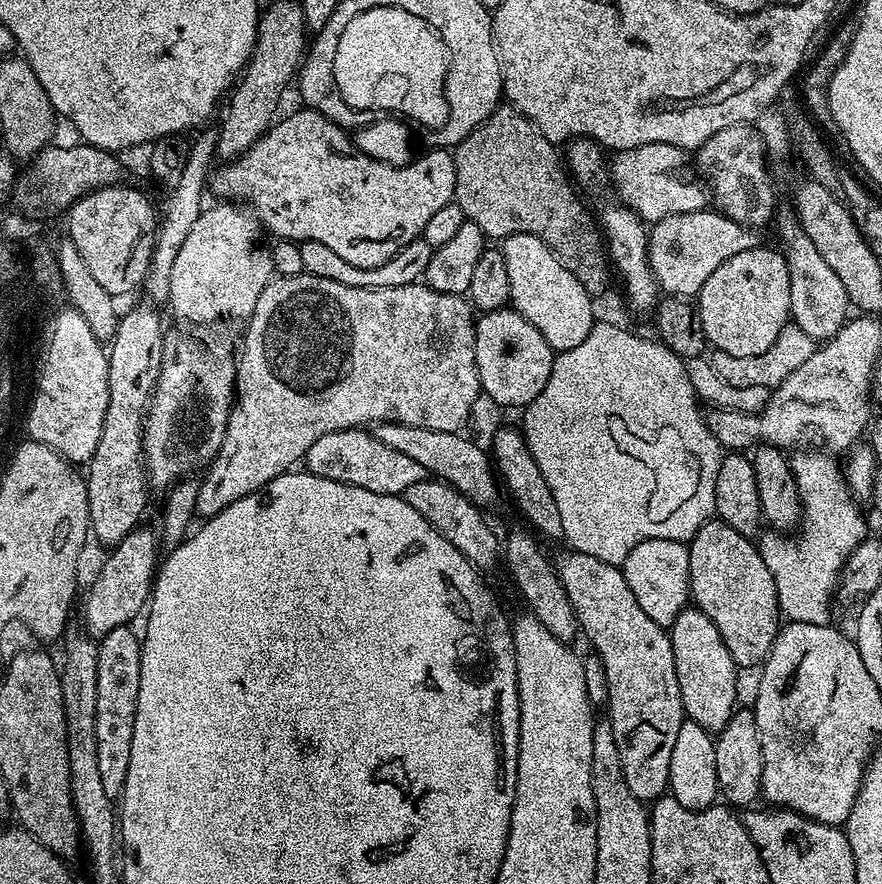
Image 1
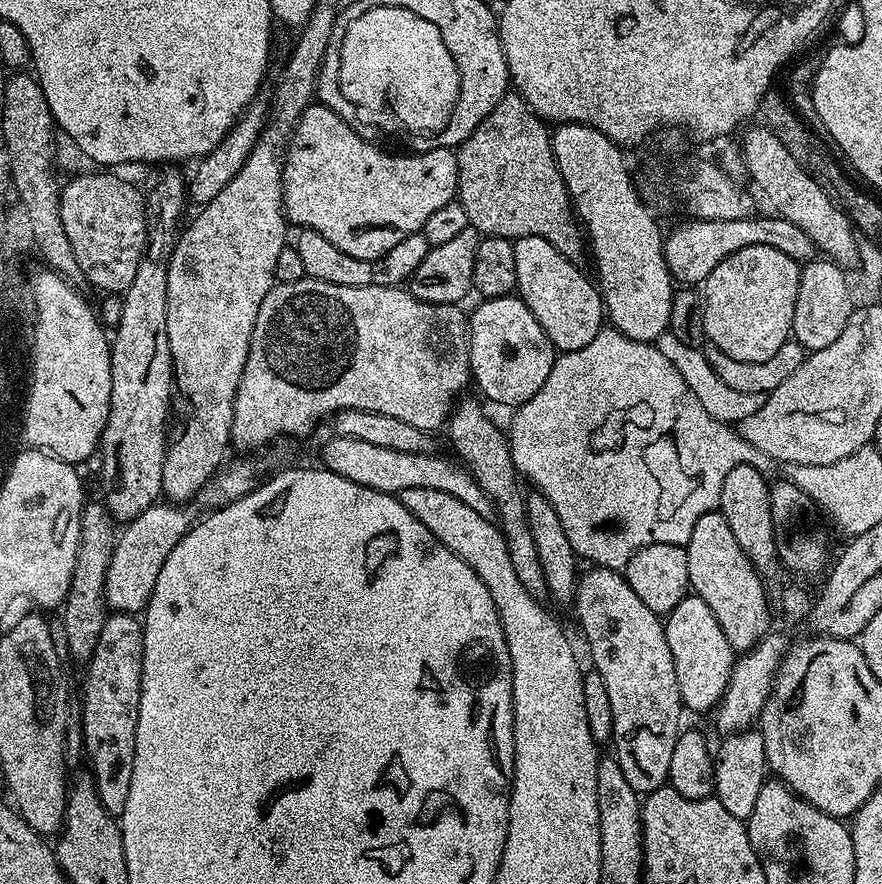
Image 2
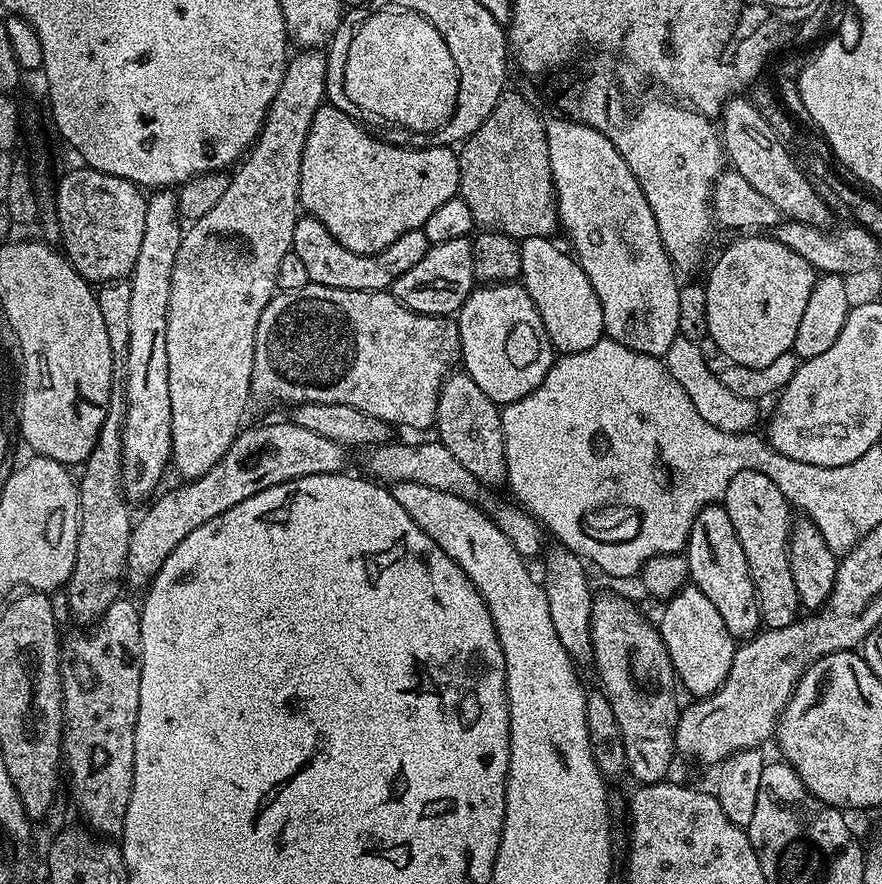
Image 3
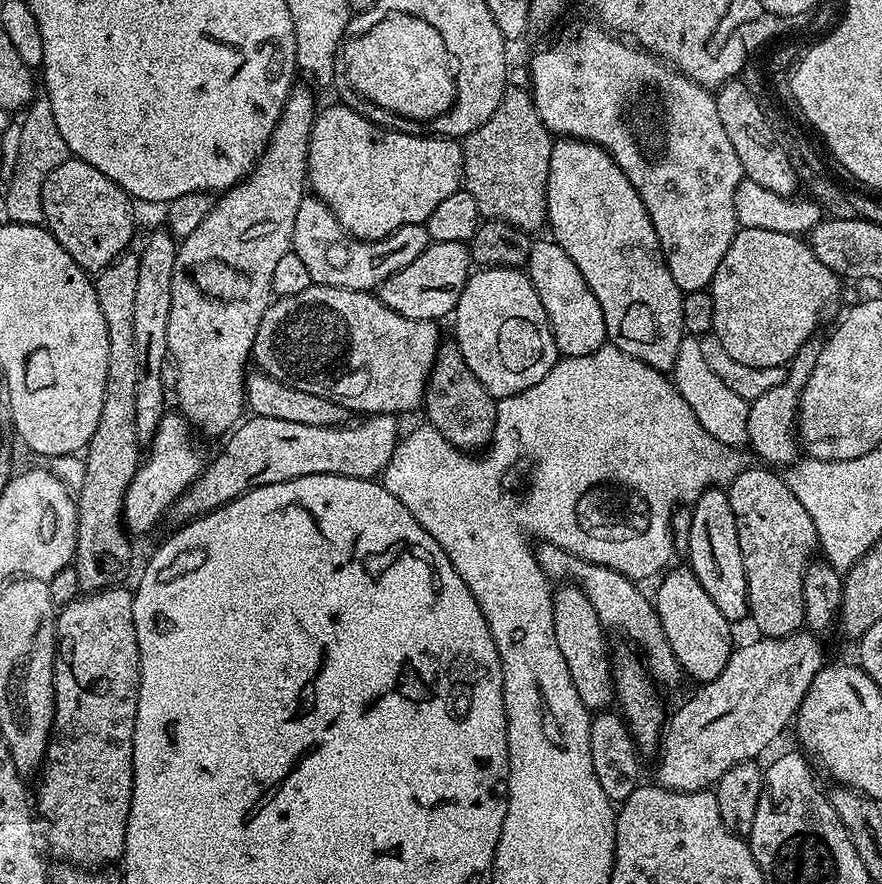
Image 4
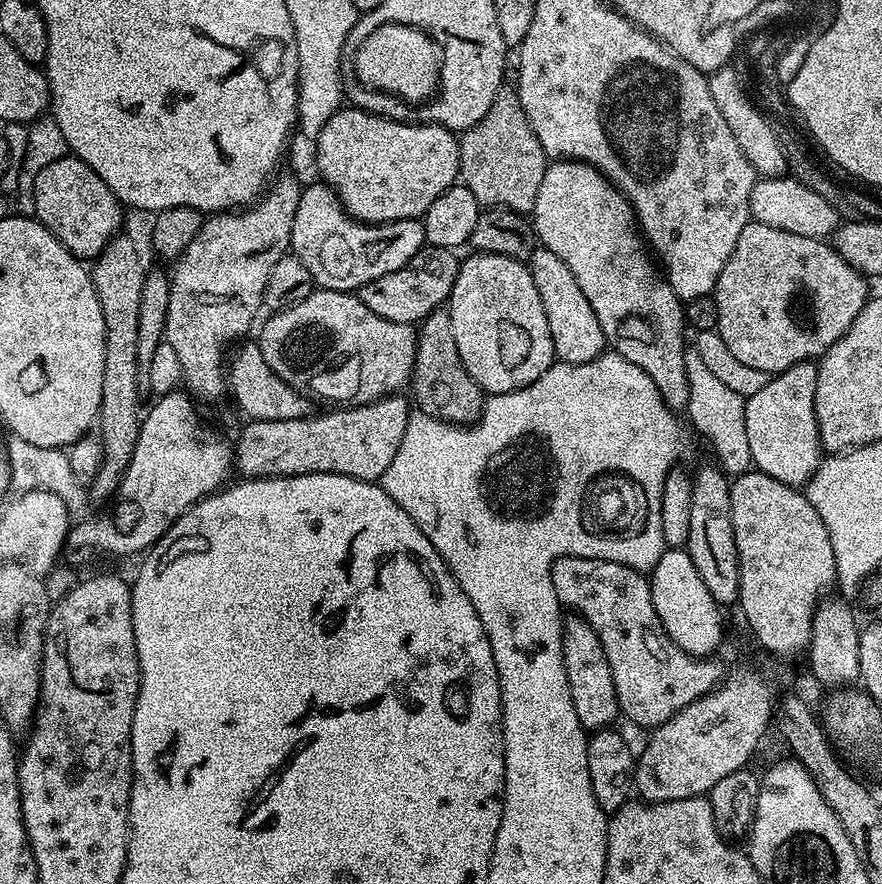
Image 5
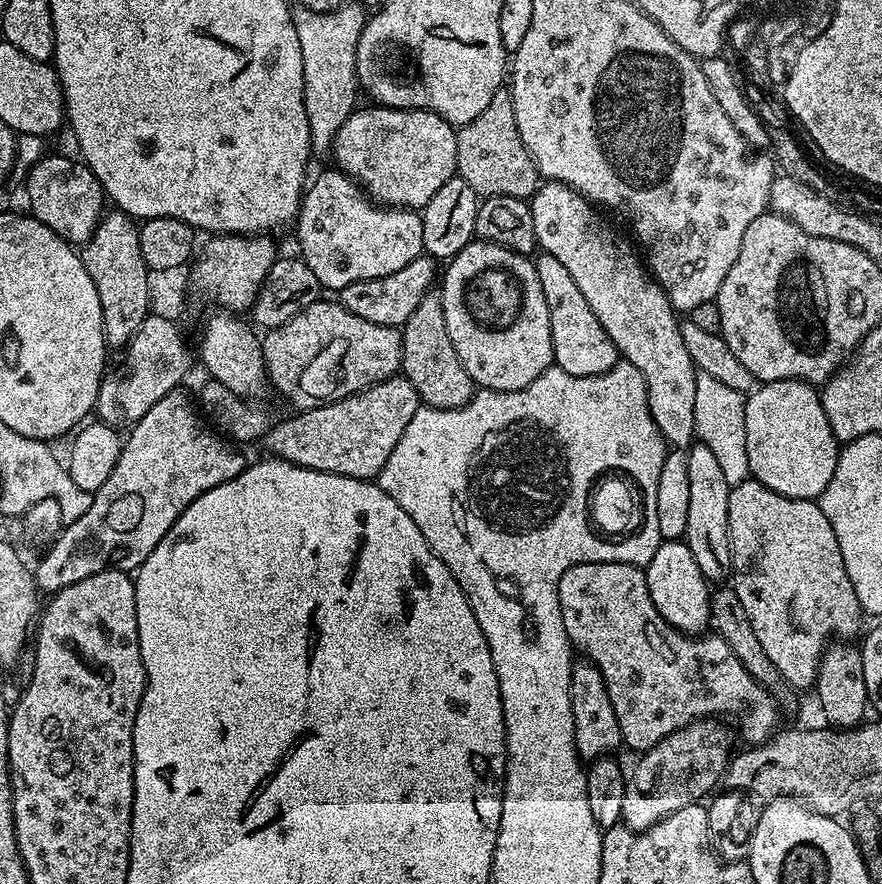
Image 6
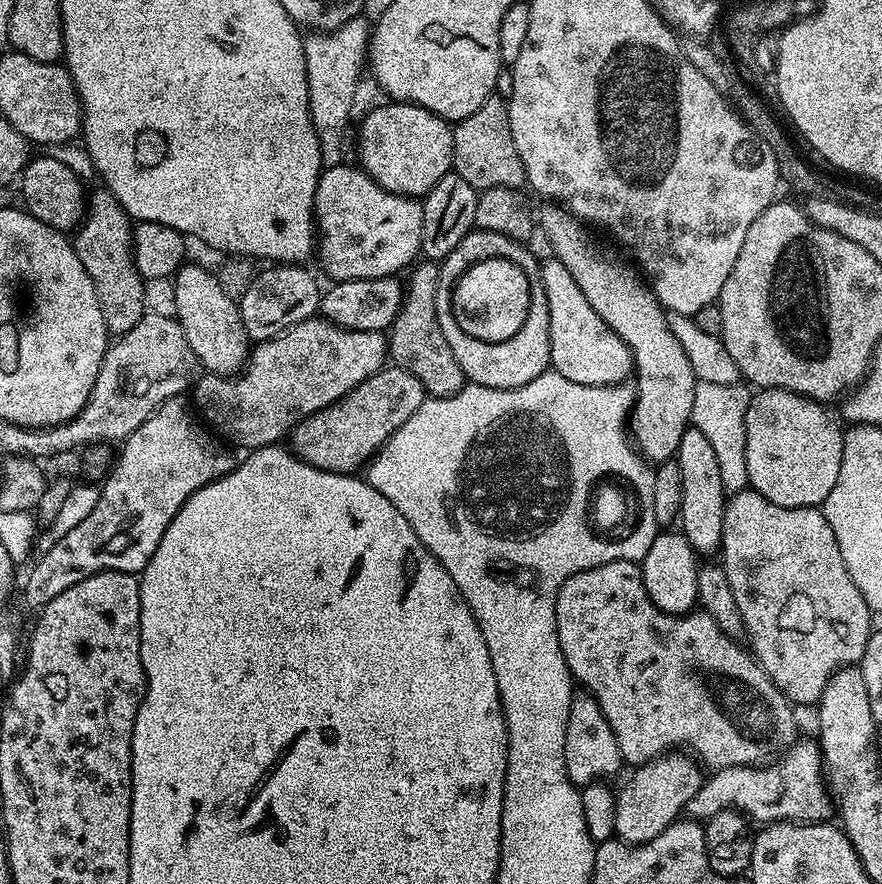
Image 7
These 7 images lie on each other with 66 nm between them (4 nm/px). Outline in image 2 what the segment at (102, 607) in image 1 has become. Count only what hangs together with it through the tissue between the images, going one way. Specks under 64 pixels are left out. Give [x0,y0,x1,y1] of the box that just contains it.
[104,502,194,614]

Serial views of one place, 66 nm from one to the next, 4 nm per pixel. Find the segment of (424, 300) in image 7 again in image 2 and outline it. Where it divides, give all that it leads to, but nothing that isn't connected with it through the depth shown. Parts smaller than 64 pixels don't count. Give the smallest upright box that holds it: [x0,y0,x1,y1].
[446,398,548,597]

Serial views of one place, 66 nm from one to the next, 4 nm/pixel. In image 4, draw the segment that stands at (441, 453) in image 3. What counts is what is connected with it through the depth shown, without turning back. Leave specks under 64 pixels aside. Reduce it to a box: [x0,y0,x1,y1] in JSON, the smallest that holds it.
[535,543,681,685]

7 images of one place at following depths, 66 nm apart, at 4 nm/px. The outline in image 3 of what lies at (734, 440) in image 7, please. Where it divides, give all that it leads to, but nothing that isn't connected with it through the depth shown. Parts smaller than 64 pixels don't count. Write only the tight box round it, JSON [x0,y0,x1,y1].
[662,335,757,432]

